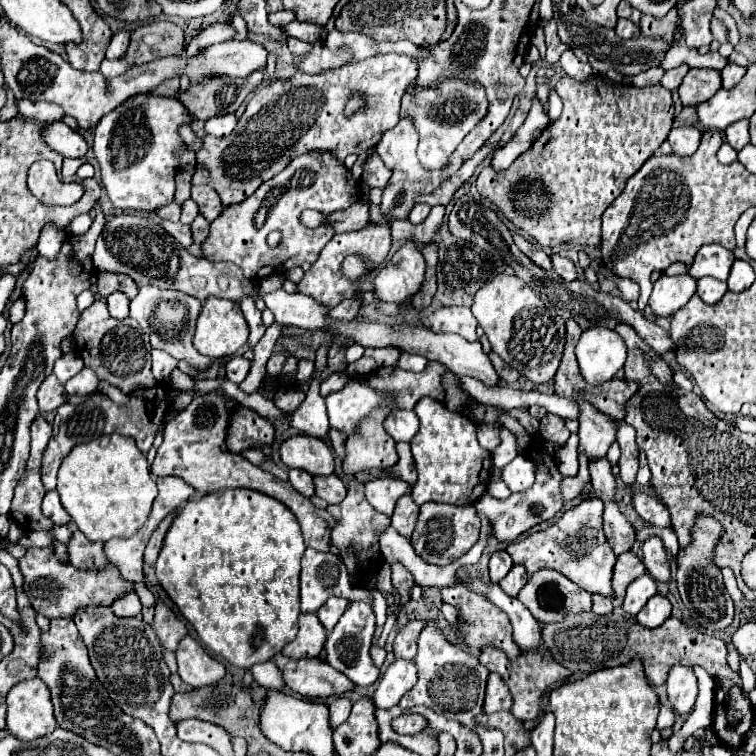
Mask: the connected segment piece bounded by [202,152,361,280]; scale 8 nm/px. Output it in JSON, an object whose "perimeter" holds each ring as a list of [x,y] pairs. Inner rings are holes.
{"perimeter":[[[308,152],[302,154],[276,174],[266,180],[250,198],[236,206],[228,206],[220,218],[216,218],[210,226],[210,234],[202,244],[204,256],[210,260],[230,260],[240,266],[250,280],[286,274],[292,266],[300,266],[302,262],[316,262],[322,248],[332,240],[334,226],[320,224],[320,228],[312,230],[300,222],[302,210],[318,210],[322,214],[332,214],[336,210],[346,210],[354,202],[360,200],[358,184],[350,178],[348,168],[338,162],[328,152]],[[272,230],[280,230],[284,240],[278,248],[270,248],[266,244],[266,236]]]}

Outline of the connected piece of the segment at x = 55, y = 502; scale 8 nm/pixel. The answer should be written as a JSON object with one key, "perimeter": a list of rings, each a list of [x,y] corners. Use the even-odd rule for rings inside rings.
{"perimeter":[[[56,490],[46,492],[44,502],[42,502],[42,512],[44,512],[54,524],[70,524],[70,516],[68,516],[68,512],[64,510],[64,506],[62,506]]]}

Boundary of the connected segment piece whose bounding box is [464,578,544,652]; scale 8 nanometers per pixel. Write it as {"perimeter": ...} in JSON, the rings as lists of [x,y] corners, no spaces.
{"perimeter":[[[468,578],[464,580],[464,584],[468,586],[468,590],[482,594],[484,598],[488,598],[492,604],[496,604],[502,612],[508,614],[512,628],[514,628],[514,642],[526,650],[526,648],[538,648],[542,650],[542,644],[538,642],[538,634],[540,634],[540,624],[538,620],[530,614],[530,610],[518,600],[508,596],[498,584],[486,584],[480,578]]]}

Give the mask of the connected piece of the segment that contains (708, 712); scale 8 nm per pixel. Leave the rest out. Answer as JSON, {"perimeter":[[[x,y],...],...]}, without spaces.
{"perimeter":[[[694,668],[694,674],[698,676],[698,686],[700,686],[700,692],[698,692],[698,700],[694,704],[694,710],[692,714],[688,716],[688,720],[684,722],[682,730],[672,734],[670,736],[670,748],[672,750],[680,750],[684,746],[684,740],[690,738],[692,734],[696,734],[698,730],[704,730],[710,726],[712,718],[714,718],[714,682],[712,678],[700,670],[700,668]]]}

